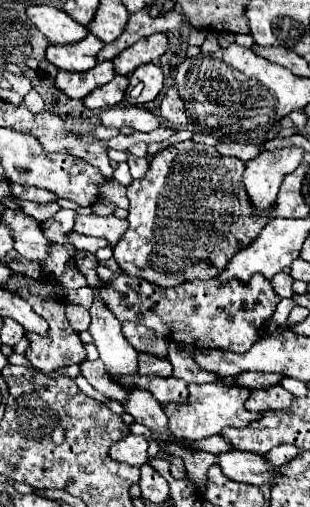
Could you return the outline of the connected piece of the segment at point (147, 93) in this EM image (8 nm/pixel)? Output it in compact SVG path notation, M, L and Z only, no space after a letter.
M145 64L145 66L139 66L135 72L133 72L135 80L143 84L143 92L137 96L137 98L129 98L127 96L127 102L137 106L137 104L147 104L151 102L159 90L163 88L163 72L157 64Z

